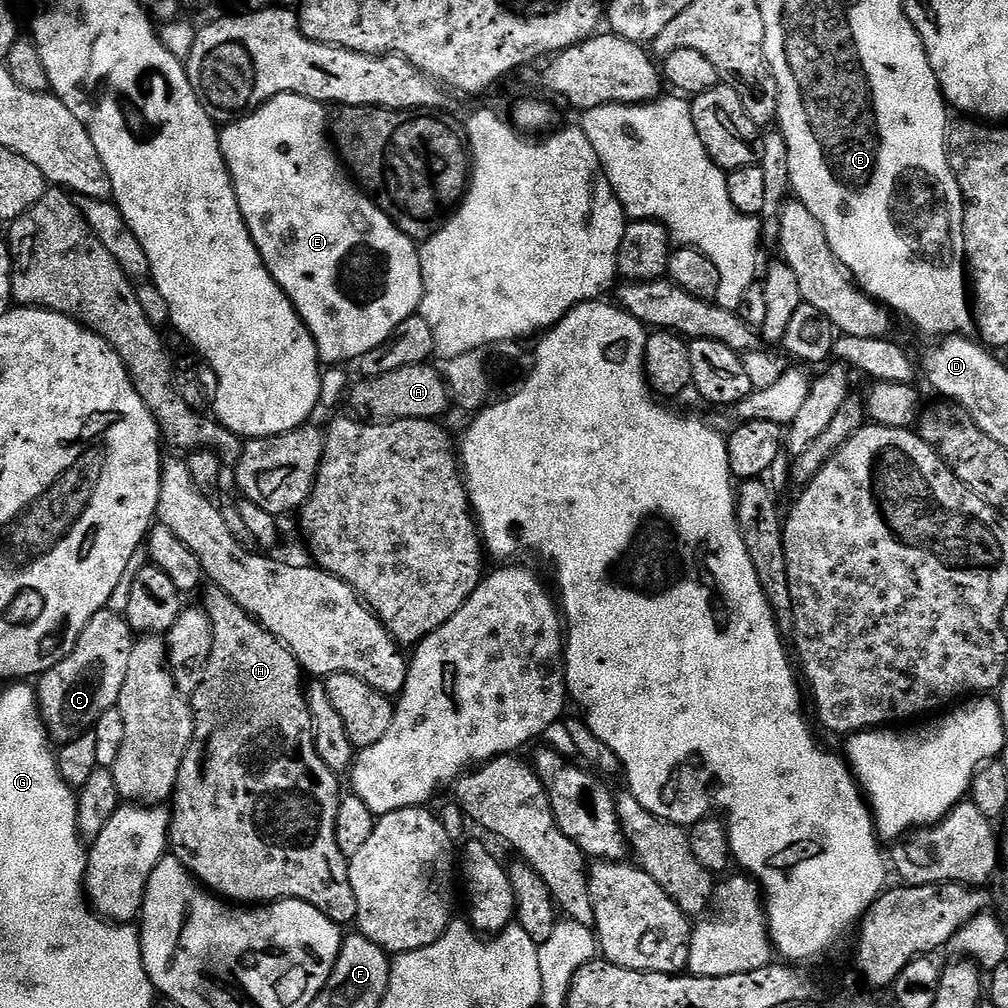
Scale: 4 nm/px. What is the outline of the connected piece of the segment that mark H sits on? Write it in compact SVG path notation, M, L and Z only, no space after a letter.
M212 586L209 589L202 601L202 607L204 613L208 615L212 627L212 653L208 668L204 671L204 680L190 697L192 715L196 718L196 739L188 747L188 756L178 770L176 790L172 793L170 801L172 821L168 827L168 842L171 855L176 856L178 862L182 862L182 866L187 868L205 889L211 890L217 897L223 898L225 901L239 902L244 906L264 906L277 900L301 900L314 905L319 912L324 912L335 924L347 926L349 923L351 925L356 919L356 899L348 877L349 857L344 856L338 850L336 838L336 819L338 818L338 806L342 799L341 777L328 769L326 762L322 762L316 753L312 716L308 713L306 688L305 685L300 685L301 666L290 649L284 647L281 640L265 631L221 588Z

